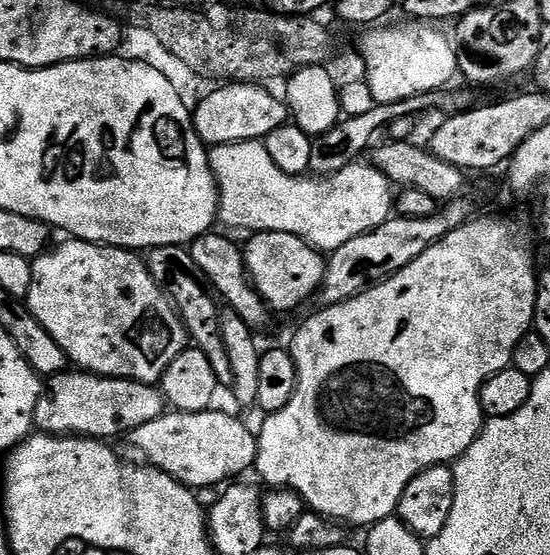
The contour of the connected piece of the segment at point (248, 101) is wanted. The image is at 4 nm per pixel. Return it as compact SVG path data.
M233 82L219 84L196 106L193 106L195 134L203 145L224 146L230 142L257 142L267 139L273 131L288 121L289 111L284 99L267 91L268 87L254 82Z

